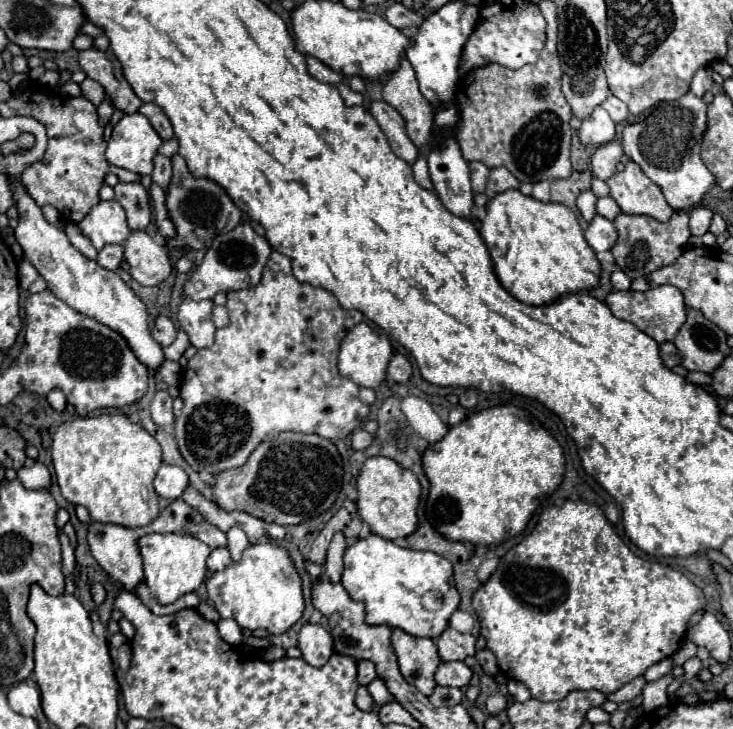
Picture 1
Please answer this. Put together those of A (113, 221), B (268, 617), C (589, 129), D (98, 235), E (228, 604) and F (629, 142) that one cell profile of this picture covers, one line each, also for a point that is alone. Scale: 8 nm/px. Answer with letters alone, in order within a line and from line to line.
A D
B E
C
F

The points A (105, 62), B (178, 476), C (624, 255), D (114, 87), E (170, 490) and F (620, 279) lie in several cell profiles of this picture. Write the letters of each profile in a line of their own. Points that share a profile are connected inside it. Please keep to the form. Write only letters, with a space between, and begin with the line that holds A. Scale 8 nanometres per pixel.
A D
B E
C
F

